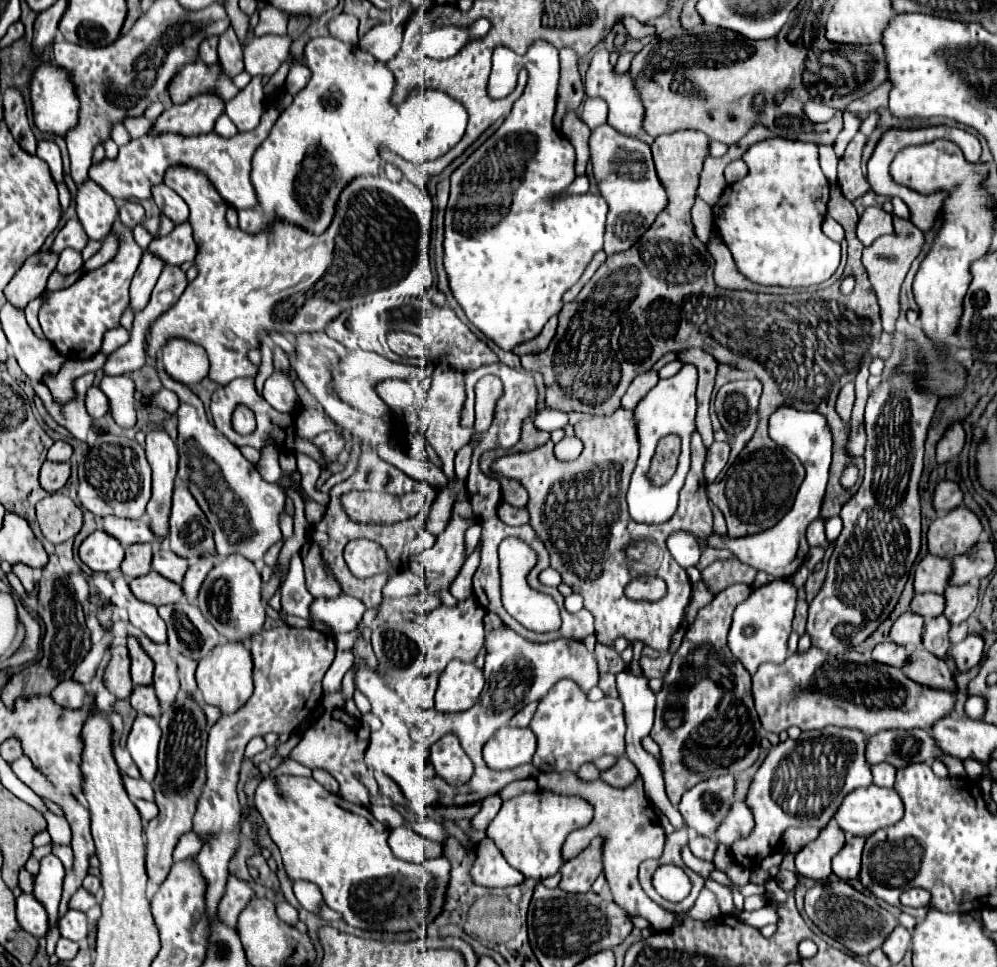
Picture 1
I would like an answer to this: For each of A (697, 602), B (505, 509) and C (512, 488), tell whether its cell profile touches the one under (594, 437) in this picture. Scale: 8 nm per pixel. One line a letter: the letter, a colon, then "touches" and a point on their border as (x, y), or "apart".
A: touches (688, 603)
B: touches (528, 514)
C: touches (519, 482)

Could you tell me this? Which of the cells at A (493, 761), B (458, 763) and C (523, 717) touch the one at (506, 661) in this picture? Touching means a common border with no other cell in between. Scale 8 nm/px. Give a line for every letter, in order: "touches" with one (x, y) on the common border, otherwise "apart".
A: touches (491, 767)
B: touches (462, 749)
C: touches (522, 708)

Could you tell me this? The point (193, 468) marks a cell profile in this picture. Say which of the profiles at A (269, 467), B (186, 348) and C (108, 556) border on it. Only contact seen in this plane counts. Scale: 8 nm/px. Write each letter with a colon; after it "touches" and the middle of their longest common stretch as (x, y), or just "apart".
A: touches (280, 467)
B: touches (170, 375)
C: apart

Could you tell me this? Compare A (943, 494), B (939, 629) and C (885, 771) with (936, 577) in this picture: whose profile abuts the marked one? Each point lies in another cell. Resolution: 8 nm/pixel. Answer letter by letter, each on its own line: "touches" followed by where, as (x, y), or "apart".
A: apart
B: apart
C: apart

